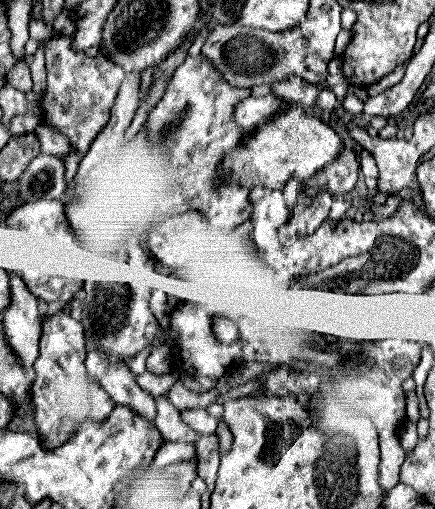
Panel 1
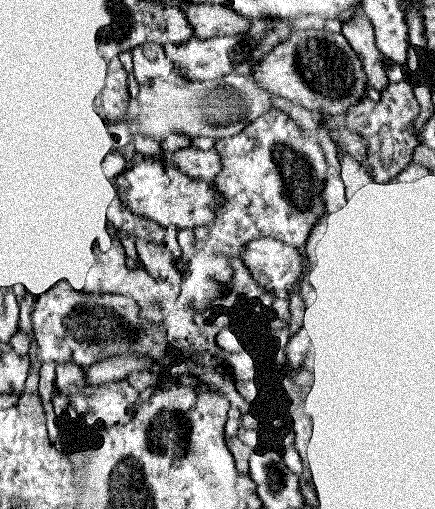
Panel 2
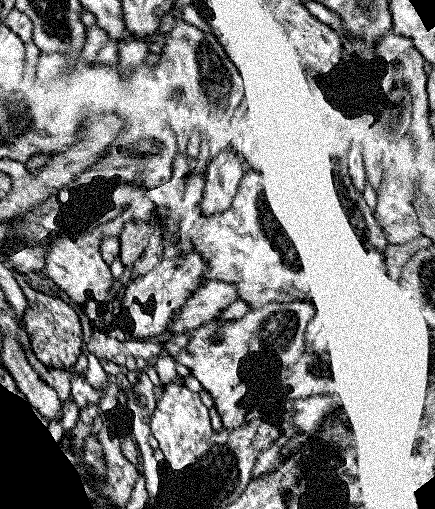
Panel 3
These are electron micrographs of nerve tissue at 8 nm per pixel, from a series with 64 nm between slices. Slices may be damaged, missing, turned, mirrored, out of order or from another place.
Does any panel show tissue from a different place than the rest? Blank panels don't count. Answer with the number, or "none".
none

